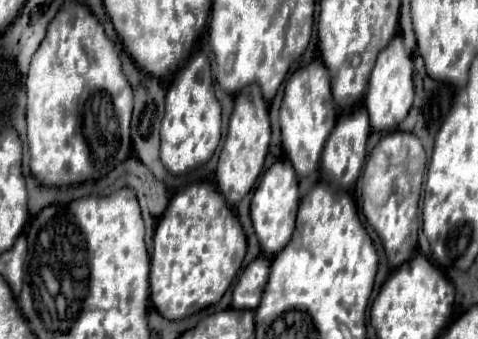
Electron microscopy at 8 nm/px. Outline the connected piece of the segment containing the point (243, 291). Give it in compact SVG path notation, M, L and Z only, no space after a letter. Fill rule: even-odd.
M259 255L251 261L241 273L235 289L233 289L233 307L235 309L255 309L261 301L261 293L265 289L265 281L269 277L271 259L267 255Z

